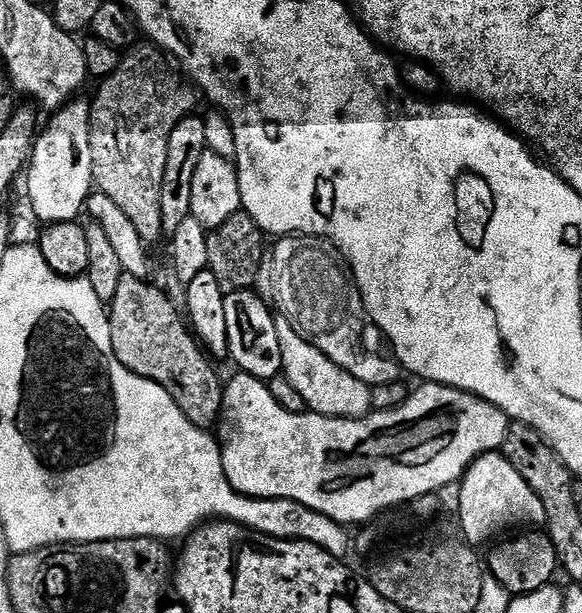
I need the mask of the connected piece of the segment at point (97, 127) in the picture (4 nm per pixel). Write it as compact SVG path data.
M150 42L140 43L130 49L120 59L117 70L102 77L100 84L103 85L100 86L95 100L90 101L94 187L109 194L109 198L113 198L113 202L117 202L119 209L129 217L129 222L133 222L133 227L136 228L137 234L141 234L143 241L149 246L155 246L155 243L165 236L161 198L167 182L171 136L179 123L196 111L197 89L172 67L163 49Z

